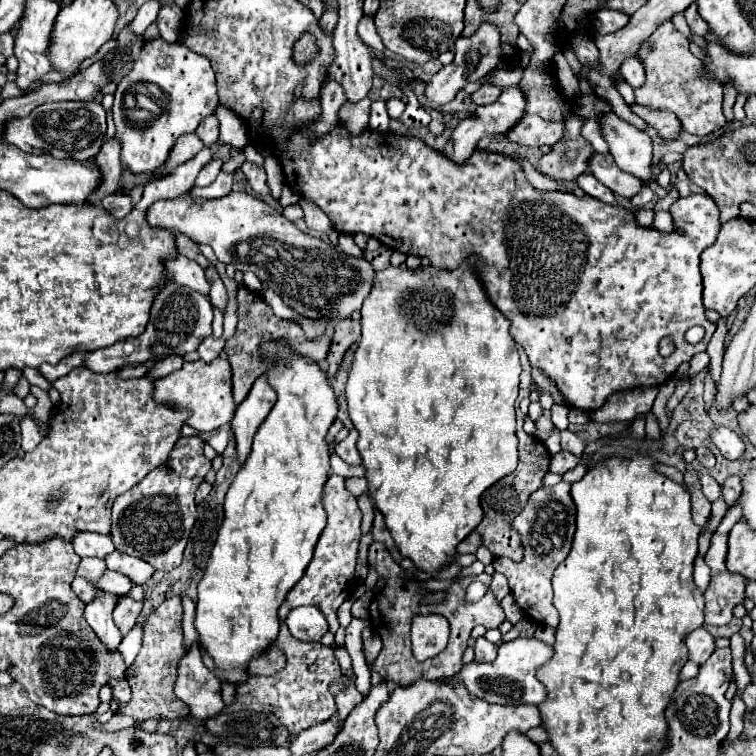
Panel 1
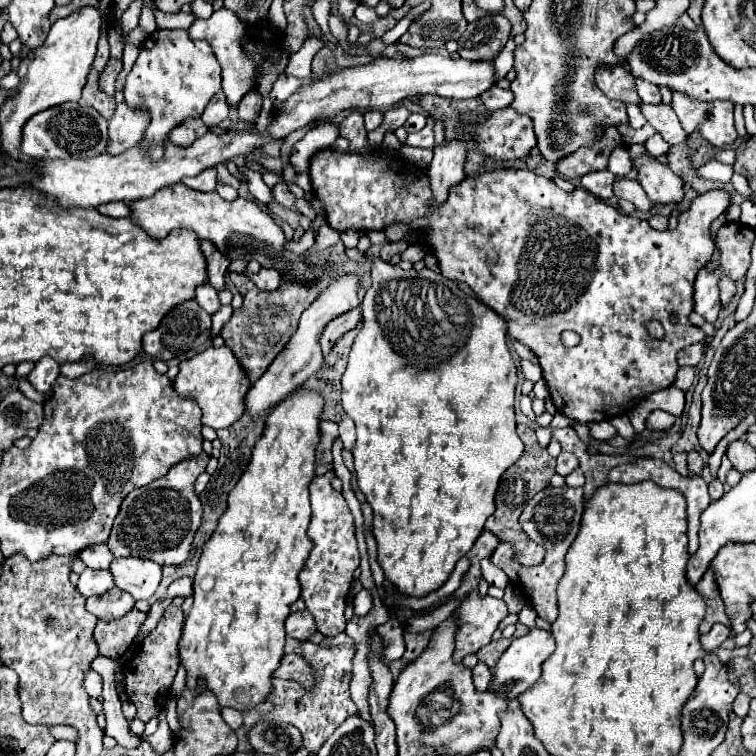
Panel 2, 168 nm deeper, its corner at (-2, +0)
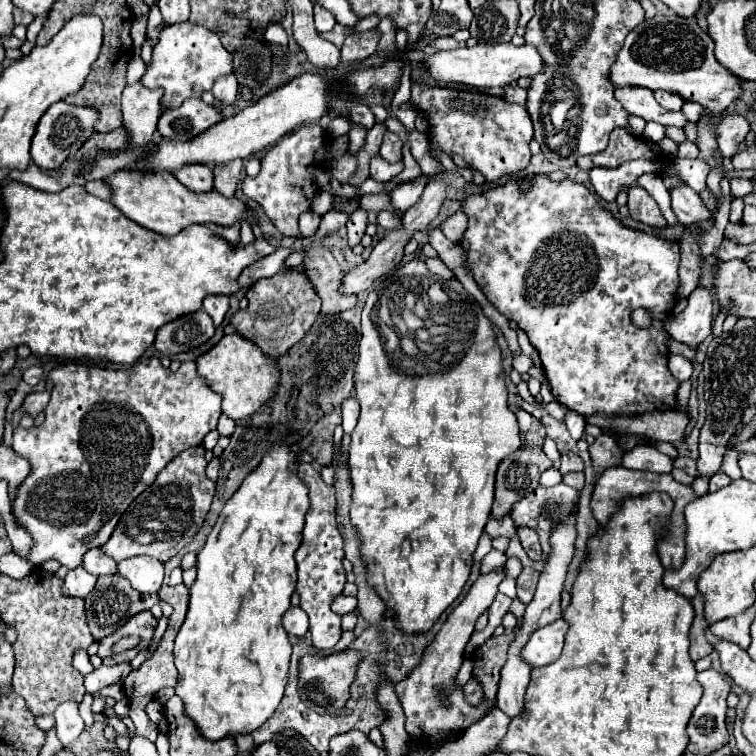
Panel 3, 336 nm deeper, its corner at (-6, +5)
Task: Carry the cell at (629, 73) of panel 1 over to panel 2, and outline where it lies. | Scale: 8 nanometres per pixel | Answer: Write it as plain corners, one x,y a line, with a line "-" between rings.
636,78
636,88
638,88
638,96
642,98
642,102
648,102
648,104
656,104
660,102
660,92
658,92
658,86
654,84
648,84
648,80
638,80

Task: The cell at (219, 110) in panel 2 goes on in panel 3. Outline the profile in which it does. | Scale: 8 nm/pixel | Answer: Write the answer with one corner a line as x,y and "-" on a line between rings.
230,73
230,75
222,75
222,79
218,79
212,87
212,93
214,97
222,103
222,105
232,105
236,101
236,95
238,95
238,81
236,81
236,75

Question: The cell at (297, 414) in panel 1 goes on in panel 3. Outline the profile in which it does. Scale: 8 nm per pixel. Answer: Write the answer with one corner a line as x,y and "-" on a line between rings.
280,445
274,447
270,453
264,455
262,463
258,465
258,469
254,469
254,473
246,475
246,481
240,485
240,489
234,493
234,497
226,503
218,523
212,527
208,541
204,545
204,549
198,553
198,577
194,581
194,585
190,587
190,605
188,605
188,613
186,619
176,635
176,645
174,645
174,663
178,669
178,683
174,687
176,695
182,697
184,701
184,715
192,719
192,723
198,727
198,731
210,739
210,741
218,741
224,737
234,737
234,735
246,735
252,733
254,729
258,729
266,719
272,717
272,713
276,711
276,707
282,701
284,695
284,687
288,681
288,667
290,667
290,655
292,655
292,645
288,641
288,633
282,627
282,615
290,609
290,595
296,589
296,561
294,561
294,553
300,547
302,541
302,527
304,527
304,515
310,507
310,499
308,499
308,489
302,483
302,479
296,477
296,473
292,471
296,461
294,451
290,449
290,445

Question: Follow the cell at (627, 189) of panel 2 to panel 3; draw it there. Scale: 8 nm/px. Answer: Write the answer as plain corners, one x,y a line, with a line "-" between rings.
634,187
634,189
628,191
628,211
630,211
630,217
634,221
642,221
650,227
664,229
668,225
666,219
662,217
662,213
660,213
656,201
642,187

